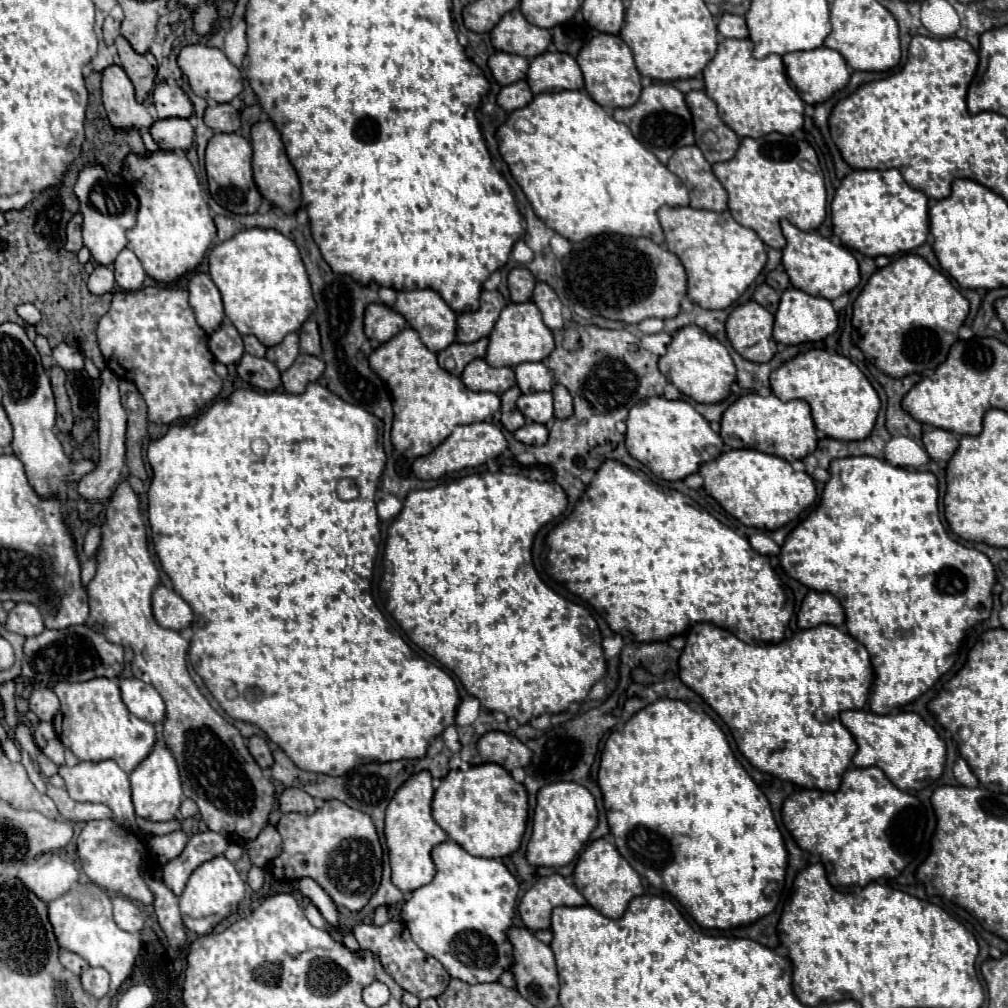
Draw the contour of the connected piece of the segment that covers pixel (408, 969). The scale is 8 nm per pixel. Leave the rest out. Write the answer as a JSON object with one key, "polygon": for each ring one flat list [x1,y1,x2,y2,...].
{"polygon":[[389,919,385,925,375,925,375,923,359,923,353,927,353,933,361,945,361,949,369,949,373,953,377,953,381,957,381,963,385,967,385,971,409,993,417,995,419,999,435,999,439,997,451,977,449,973,445,971,445,967,433,959,431,955,427,955,423,949,417,947,417,943,413,941,407,925,403,921,395,921,395,919]]}

